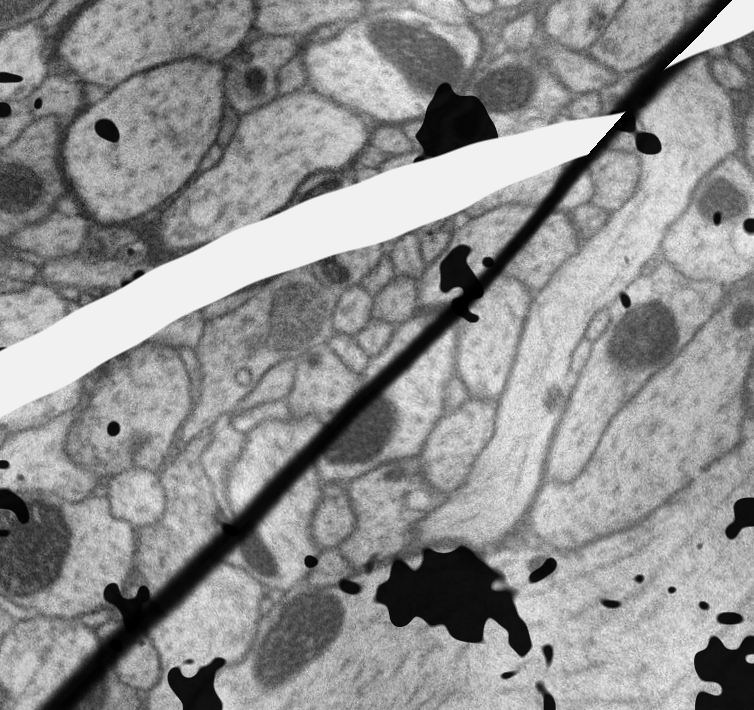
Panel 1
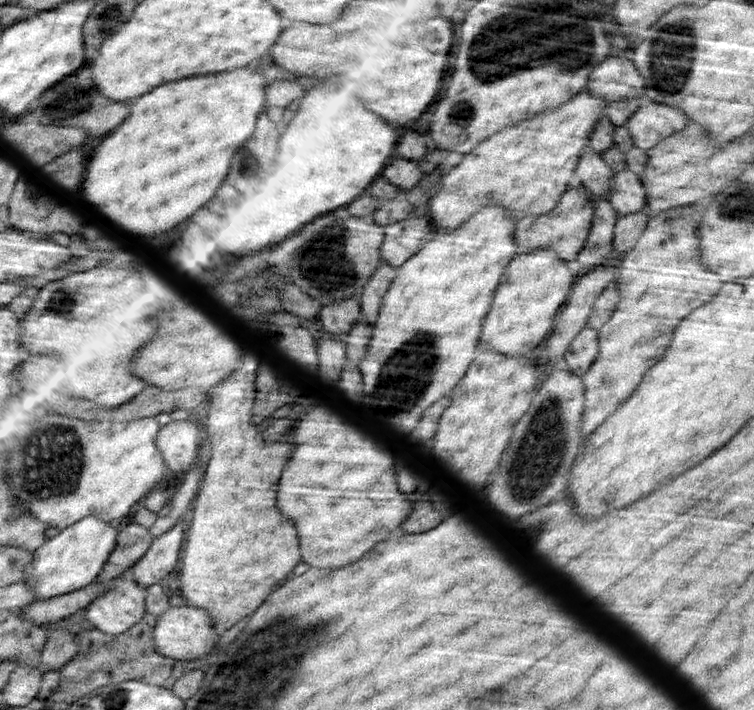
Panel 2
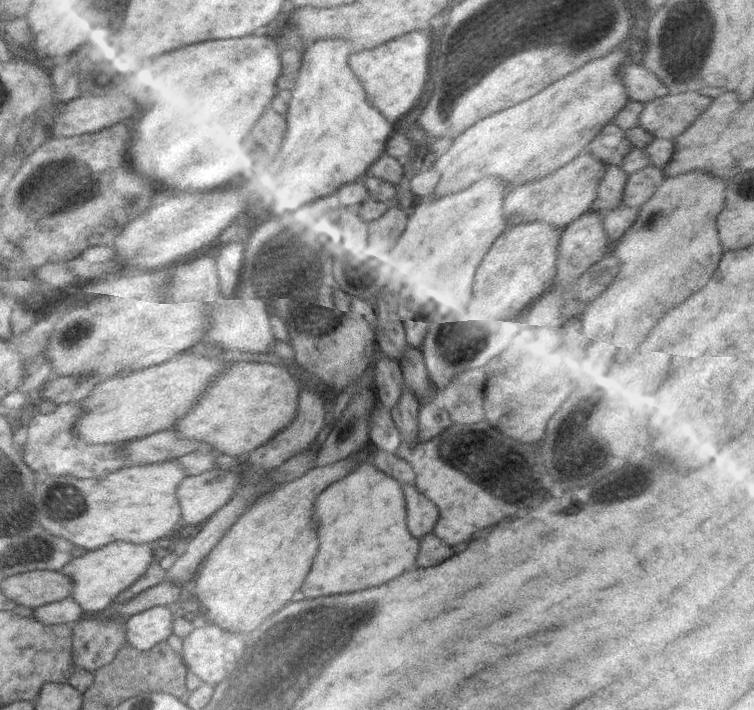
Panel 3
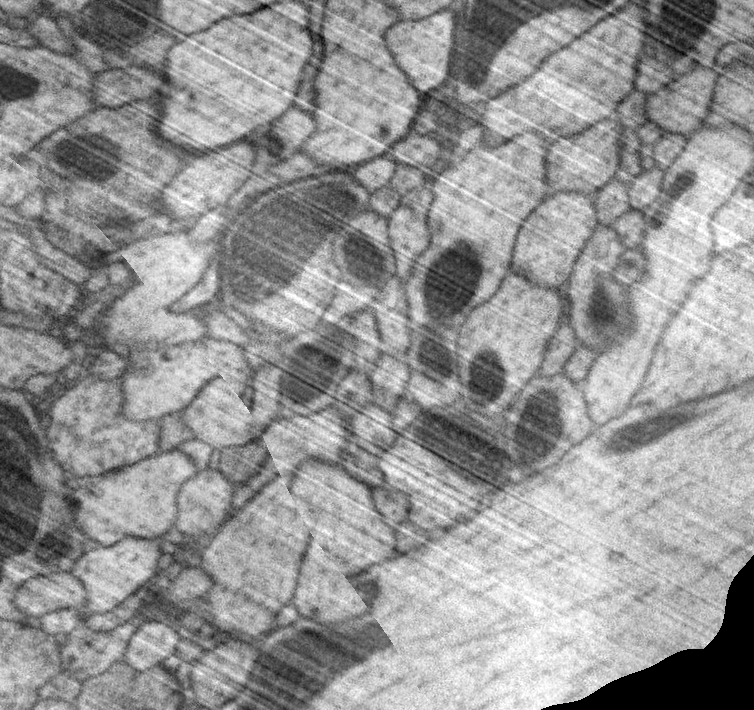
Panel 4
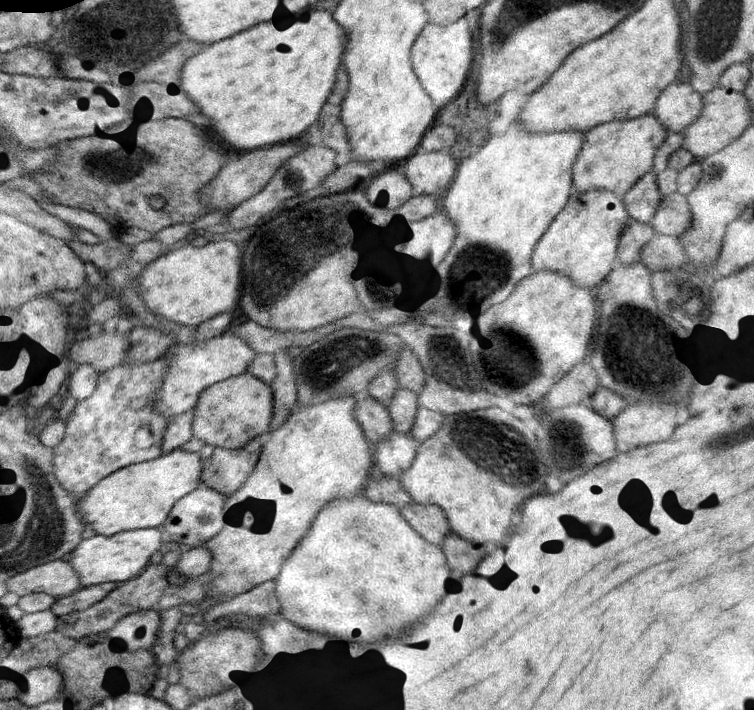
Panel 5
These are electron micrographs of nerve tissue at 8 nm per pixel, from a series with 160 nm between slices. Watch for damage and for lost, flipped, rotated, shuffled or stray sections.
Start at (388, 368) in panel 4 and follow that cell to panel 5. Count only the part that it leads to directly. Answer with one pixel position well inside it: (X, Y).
(404, 406)

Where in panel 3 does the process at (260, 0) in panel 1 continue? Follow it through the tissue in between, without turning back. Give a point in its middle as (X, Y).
(393, 4)

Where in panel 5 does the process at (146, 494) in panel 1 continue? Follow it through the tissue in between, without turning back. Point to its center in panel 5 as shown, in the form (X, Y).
(196, 517)

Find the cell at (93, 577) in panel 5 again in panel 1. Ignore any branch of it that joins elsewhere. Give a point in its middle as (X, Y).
(47, 671)

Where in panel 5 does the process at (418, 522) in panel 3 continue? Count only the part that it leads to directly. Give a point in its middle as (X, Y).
(430, 523)

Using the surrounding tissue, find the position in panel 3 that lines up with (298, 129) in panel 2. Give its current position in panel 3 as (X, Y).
(290, 105)

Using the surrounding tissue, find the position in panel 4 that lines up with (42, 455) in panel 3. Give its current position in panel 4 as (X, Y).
(51, 444)

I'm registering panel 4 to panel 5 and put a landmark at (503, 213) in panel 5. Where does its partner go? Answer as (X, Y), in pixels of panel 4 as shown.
(499, 192)

